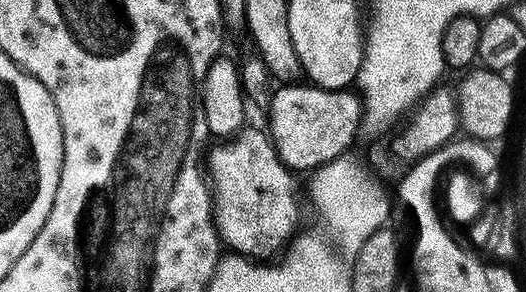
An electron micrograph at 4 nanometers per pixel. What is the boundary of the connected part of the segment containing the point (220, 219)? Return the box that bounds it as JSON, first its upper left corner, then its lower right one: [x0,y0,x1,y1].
[209,126,303,262]

